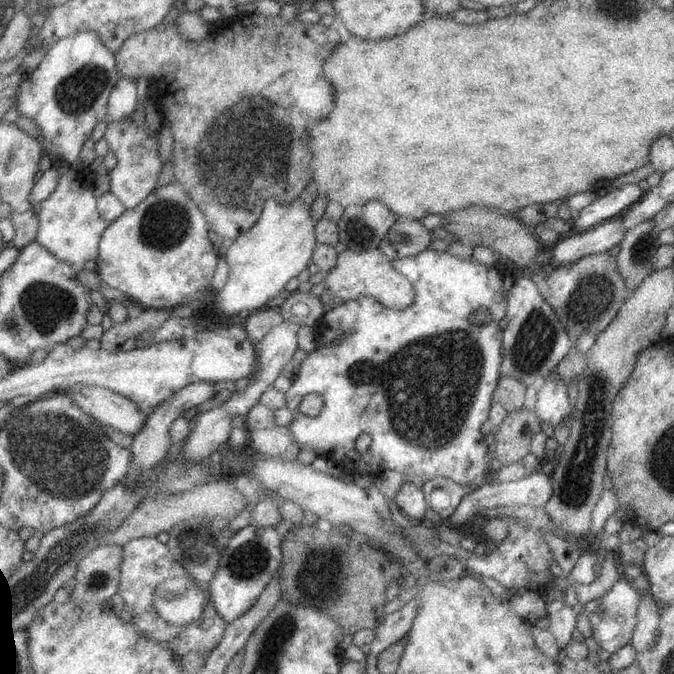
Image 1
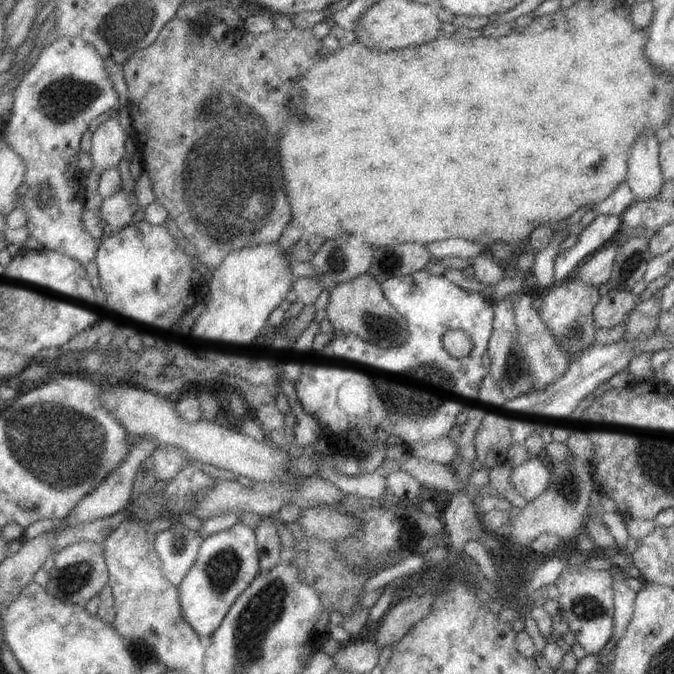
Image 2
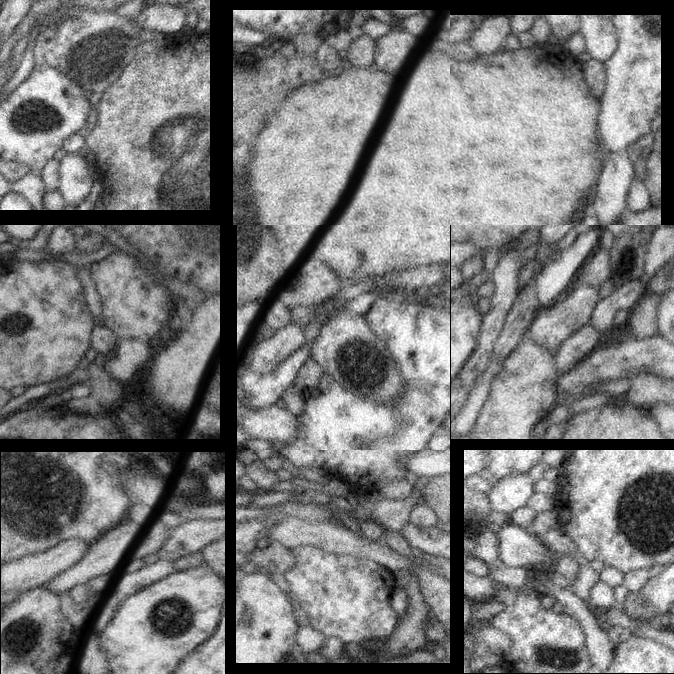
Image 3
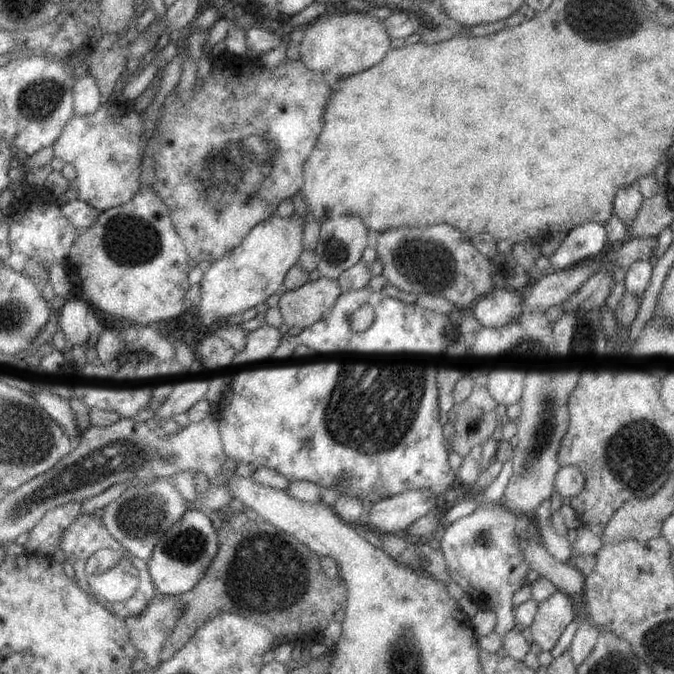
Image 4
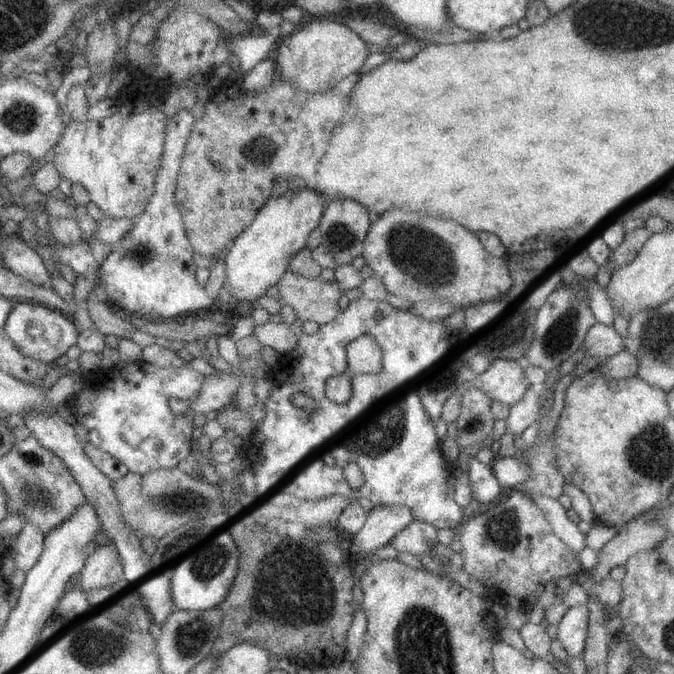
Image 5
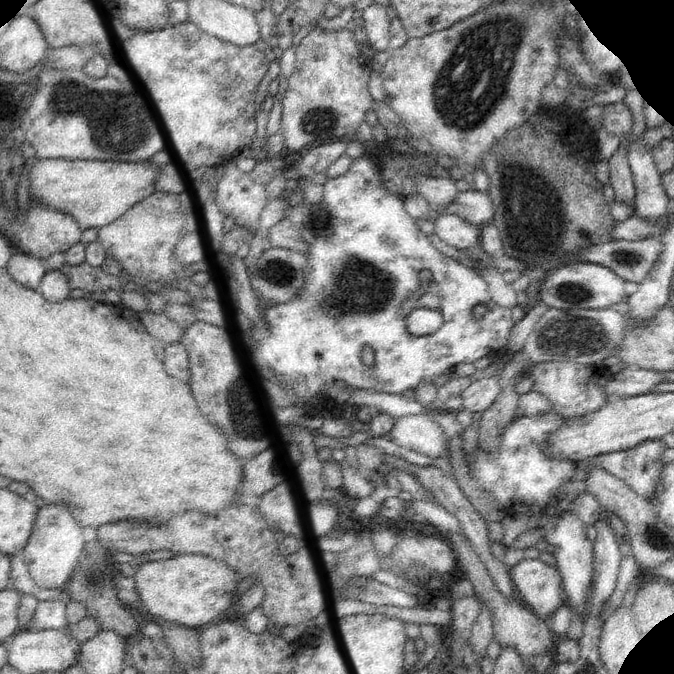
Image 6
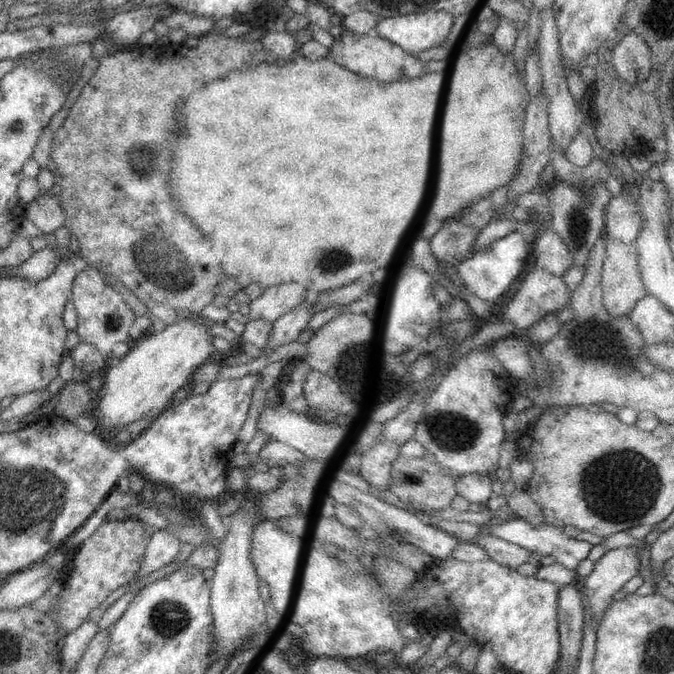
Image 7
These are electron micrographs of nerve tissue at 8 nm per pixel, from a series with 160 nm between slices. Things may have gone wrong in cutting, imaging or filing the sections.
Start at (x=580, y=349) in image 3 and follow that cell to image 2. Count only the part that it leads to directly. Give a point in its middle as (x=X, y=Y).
(x=614, y=307)

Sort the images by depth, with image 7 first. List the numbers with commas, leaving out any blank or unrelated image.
7, 3, 2, 1, 4, 5, 6

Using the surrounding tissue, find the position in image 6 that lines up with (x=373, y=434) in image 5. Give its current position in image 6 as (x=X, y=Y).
(x=369, y=270)

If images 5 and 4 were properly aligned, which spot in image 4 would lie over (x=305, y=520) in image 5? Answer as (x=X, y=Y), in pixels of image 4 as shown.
(x=295, y=511)

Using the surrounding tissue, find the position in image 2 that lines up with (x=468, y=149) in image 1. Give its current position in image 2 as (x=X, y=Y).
(x=461, y=169)

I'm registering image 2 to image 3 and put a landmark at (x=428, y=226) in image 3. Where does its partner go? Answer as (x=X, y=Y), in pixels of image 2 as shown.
(x=439, y=208)

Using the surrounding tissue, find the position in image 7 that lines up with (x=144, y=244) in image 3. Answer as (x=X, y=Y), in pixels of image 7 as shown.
(x=116, y=252)

